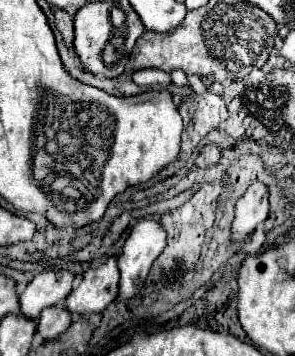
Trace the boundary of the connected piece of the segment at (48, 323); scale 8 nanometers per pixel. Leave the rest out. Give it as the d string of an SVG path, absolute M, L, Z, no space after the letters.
M50 307L40 313L38 319L38 333L42 339L56 339L64 333L72 323L72 313L66 313L66 307Z

